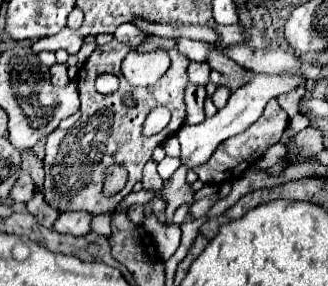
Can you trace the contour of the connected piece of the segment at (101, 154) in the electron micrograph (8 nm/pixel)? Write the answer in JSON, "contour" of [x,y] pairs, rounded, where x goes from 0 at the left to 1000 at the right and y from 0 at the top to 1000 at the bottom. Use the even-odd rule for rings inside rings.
{"contour":[[[463,129],[421,178],[439,185],[439,178],[463,178],[482,164],[512,178],[524,220],[518,220],[518,241],[506,248],[506,262],[488,276],[488,290],[470,290],[470,304],[390,304],[390,290],[378,283],[378,269],[366,255],[366,227],[396,171],[390,171],[390,157],[366,157],[354,143],[341,143],[317,164],[293,164],[287,185],[268,199],[268,213],[250,227],[250,241],[238,248],[232,283],[238,283],[238,332],[244,332],[244,360],[250,360],[244,367],[250,409],[226,430],[220,451],[201,451],[201,458],[171,451],[140,486],[140,549],[134,549],[140,633],[134,633],[128,675],[134,675],[140,710],[171,724],[177,738],[268,738],[274,752],[311,752],[311,745],[348,738],[366,717],[366,703],[402,668],[409,640],[421,640],[433,626],[433,591],[439,591],[445,563],[463,556],[463,528],[555,444],[561,409],[567,409],[567,388],[561,388],[561,311],[573,297],[567,241],[579,227],[579,213],[537,178],[524,136],[500,136],[500,129]],[[305,255],[360,262],[372,283],[366,311],[329,339],[305,332],[287,311],[287,276]],[[390,325],[421,360],[409,381],[390,381],[372,367],[372,332],[390,332]],[[482,367],[512,374],[524,388],[524,416],[488,472],[439,479],[433,430],[451,395]],[[354,570],[384,584],[390,640],[366,675],[354,675],[341,689],[317,689],[311,682],[317,598],[323,598],[323,584],[354,577]]]}

